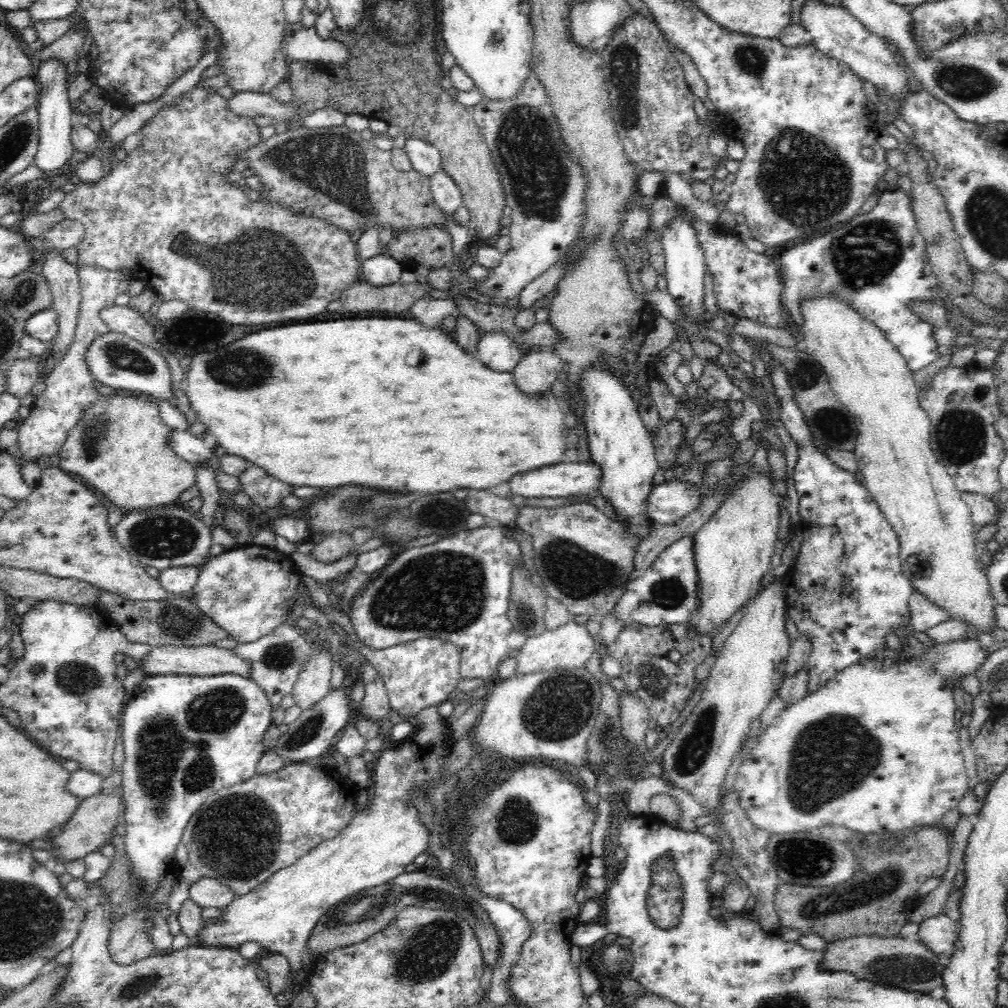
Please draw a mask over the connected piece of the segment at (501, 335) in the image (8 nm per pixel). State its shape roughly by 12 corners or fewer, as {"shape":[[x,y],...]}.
{"shape":[[502,331],[482,333],[486,367],[510,372],[523,347]]}

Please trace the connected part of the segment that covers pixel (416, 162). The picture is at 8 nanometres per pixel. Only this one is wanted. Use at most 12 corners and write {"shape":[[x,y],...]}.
{"shape":[[407,137],[403,149],[416,172],[441,169],[440,151],[425,139]]}

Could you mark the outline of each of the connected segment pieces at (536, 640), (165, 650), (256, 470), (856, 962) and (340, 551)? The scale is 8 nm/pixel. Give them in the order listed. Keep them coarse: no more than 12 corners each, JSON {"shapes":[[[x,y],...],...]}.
{"shapes":[[[570,620],[525,640],[516,673],[586,668],[594,637]],[[215,645],[151,647],[145,675],[250,679],[251,662]],[[249,463],[238,476],[244,494],[265,509],[293,495],[292,485]],[[916,938],[832,942],[820,968],[928,993],[943,968]],[[334,532],[314,543],[309,556],[326,564],[340,560],[355,547],[348,532]]]}

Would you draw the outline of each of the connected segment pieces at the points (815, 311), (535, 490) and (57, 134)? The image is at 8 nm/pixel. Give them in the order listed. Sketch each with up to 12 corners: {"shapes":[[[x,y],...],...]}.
{"shapes":[[[836,295],[802,347],[916,591],[987,641],[976,527],[906,359]],[[568,462],[516,474],[514,499],[597,493],[600,467]],[[46,59],[40,82],[38,150],[44,173],[68,164],[72,109],[66,63]]]}

